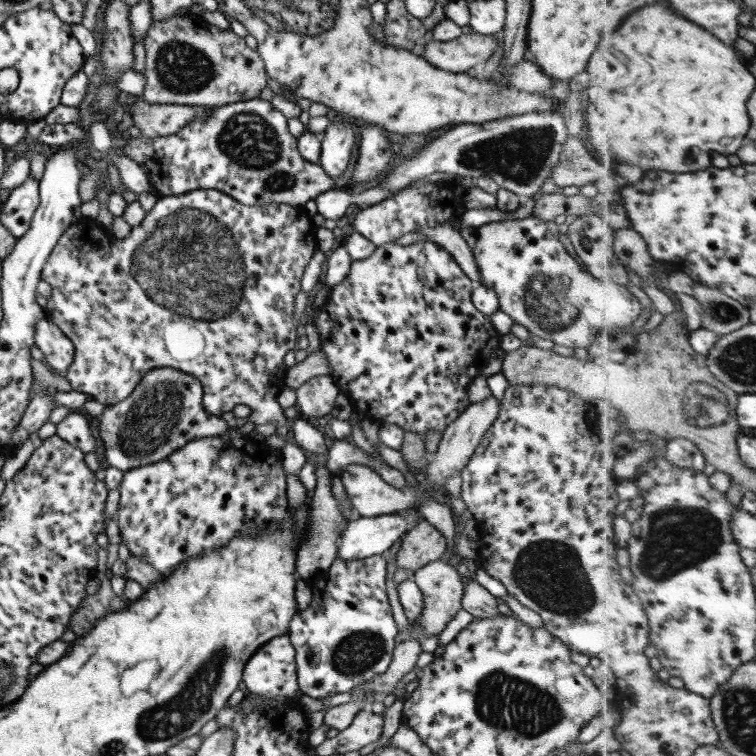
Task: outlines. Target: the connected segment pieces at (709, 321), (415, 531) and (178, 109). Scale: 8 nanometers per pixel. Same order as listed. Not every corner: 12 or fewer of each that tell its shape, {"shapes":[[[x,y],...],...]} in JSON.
{"shapes":[[[700,283],[701,327],[719,338],[751,323],[750,308]],[[425,519],[401,538],[394,563],[412,574],[439,559],[447,539]],[[149,104],[130,109],[133,125],[148,138],[174,134],[210,107]]]}

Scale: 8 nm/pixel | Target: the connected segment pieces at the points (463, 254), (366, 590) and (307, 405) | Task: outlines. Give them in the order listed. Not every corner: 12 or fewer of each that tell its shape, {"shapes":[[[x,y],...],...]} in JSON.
{"shapes":[[[446,224],[416,229],[424,241],[441,246],[464,276],[479,283],[472,251],[459,230]],[[384,554],[307,582],[287,637],[301,695],[385,672],[397,633]],[[330,375],[294,389],[299,415],[330,412],[339,392]]]}

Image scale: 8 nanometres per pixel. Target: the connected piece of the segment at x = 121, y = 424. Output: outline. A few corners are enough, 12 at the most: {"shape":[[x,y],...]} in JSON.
{"shape":[[153,368],[105,405],[107,466],[148,465],[229,425],[197,378]]}

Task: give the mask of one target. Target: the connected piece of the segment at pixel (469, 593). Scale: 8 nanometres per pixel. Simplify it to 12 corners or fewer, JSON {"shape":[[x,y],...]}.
{"shape":[[475,580],[465,582],[461,610],[499,615],[495,597]]}

